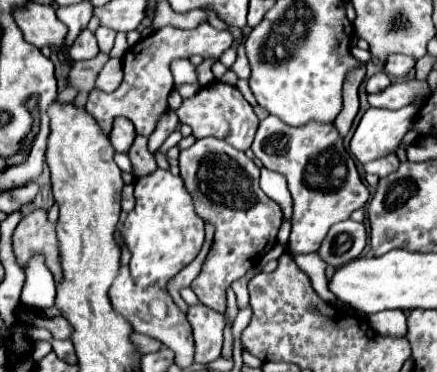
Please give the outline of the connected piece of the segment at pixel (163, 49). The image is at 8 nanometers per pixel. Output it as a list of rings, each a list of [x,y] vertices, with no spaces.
[[[203,23],[195,29],[183,31],[175,27],[163,27],[155,31],[153,35],[141,39],[135,43],[125,55],[123,55],[123,83],[113,91],[113,93],[101,93],[101,91],[91,91],[85,109],[97,119],[101,129],[105,133],[111,131],[115,117],[127,117],[133,125],[135,131],[143,137],[149,137],[155,127],[159,117],[169,109],[167,97],[173,89],[173,77],[171,77],[171,61],[173,59],[187,59],[191,55],[201,55],[201,57],[215,57],[219,59],[225,49],[229,49],[233,43],[233,37],[229,31],[219,31],[211,27],[209,23]]]

